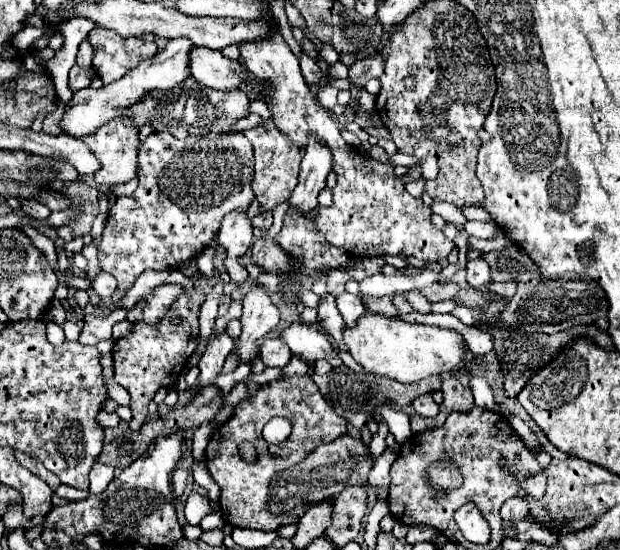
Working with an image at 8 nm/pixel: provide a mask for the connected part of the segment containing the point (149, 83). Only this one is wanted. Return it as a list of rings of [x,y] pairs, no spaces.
[[[170,39],[168,45],[156,55],[152,57],[150,61],[144,61],[140,63],[138,67],[130,69],[122,79],[110,83],[110,85],[104,85],[100,89],[82,89],[82,91],[76,91],[74,97],[72,97],[72,107],[70,111],[66,111],[60,127],[62,131],[66,131],[70,137],[84,137],[84,135],[92,135],[96,133],[96,129],[100,129],[102,125],[106,125],[110,119],[118,117],[120,115],[120,109],[140,101],[148,91],[152,89],[172,89],[174,85],[182,83],[190,73],[186,69],[186,63],[188,63],[188,51],[194,47],[194,43],[190,39]]]

